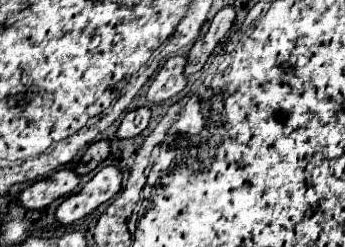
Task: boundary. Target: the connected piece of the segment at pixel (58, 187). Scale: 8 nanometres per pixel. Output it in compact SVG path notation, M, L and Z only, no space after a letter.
M64 168L54 172L50 178L38 180L28 188L20 190L16 196L16 202L22 204L24 208L42 210L48 204L52 204L56 198L70 194L76 186L78 186L78 174L70 168Z

